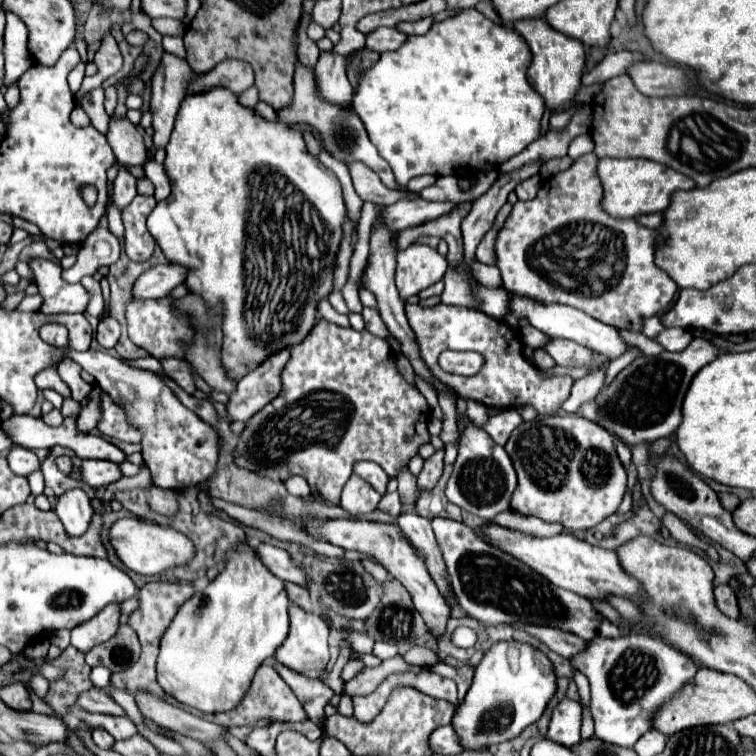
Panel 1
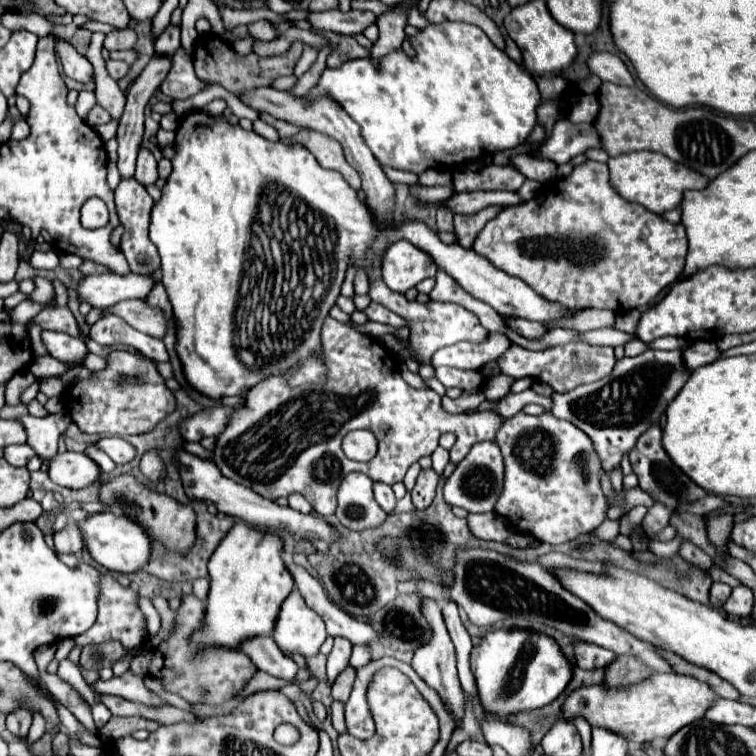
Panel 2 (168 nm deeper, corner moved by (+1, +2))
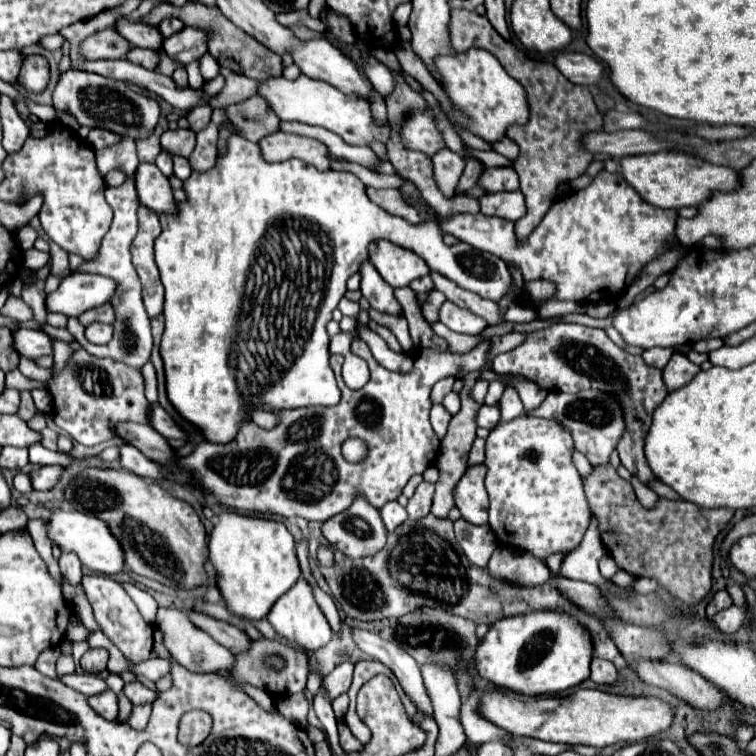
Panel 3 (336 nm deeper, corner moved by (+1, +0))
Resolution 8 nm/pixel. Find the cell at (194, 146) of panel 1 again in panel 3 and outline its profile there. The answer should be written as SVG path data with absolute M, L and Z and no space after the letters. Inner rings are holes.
M231 135L225 157L219 157L211 171L193 171L183 189L187 201L179 203L175 217L159 217L163 233L155 241L155 261L165 287L165 331L159 351L165 367L167 399L175 411L211 443L233 441L239 433L239 425L247 419L245 409L247 413L253 407L281 411L313 405L333 407L339 403L341 393L329 367L329 335L325 325L331 321L333 309L347 291L347 279L357 273L367 259L371 239L389 239L415 251L425 259L429 269L439 271L483 299L499 301L501 295L513 289L511 275L499 257L465 243L447 247L433 221L411 225L401 217L389 215L365 195L365 185L353 173L317 171L299 159L267 163L261 157L259 145L239 135ZM287 217L307 219L325 231L333 247L333 267L301 357L281 375L279 383L245 401L237 395L237 383L227 365L231 343L237 335L237 315L241 311L249 269L267 229Z

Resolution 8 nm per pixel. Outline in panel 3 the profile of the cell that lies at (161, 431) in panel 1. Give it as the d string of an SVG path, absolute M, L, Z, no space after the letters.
M19 329L19 333L13 333L11 347L17 355L27 359L37 359L41 355L51 355L51 341L45 333L37 329Z

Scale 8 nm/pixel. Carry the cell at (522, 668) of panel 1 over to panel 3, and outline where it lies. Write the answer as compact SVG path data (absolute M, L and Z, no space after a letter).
M559 609L511 615L495 621L477 647L477 669L483 679L523 695L559 693L589 679L593 657L591 633Z

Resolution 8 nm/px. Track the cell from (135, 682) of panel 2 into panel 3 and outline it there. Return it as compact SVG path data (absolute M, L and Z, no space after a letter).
M71 673L71 675L63 675L59 677L65 685L81 691L85 697L91 697L91 695L97 695L101 691L107 689L107 683L97 677L97 675L91 675L91 673Z

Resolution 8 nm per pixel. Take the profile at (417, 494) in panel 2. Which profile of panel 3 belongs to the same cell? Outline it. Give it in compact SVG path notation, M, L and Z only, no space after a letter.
M423 481L415 495L409 499L409 505L407 505L407 513L409 513L409 519L413 521L419 521L423 517L429 515L431 511L431 501L433 501L433 491L435 491L435 485L433 483L427 483Z

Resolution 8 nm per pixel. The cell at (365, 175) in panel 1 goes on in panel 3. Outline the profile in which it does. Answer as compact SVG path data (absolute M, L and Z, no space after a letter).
M271 133L259 141L261 155L265 161L275 163L275 161L285 161L291 157L297 157L305 161L307 165L313 165L319 171L327 171L331 159L327 157L327 147L311 137L303 135L293 135L293 133Z

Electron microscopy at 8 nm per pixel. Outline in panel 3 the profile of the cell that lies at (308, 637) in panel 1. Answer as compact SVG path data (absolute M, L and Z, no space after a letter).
M303 577L283 597L279 597L279 601L275 601L275 605L271 607L267 619L283 639L293 641L295 645L299 645L305 651L315 651L315 649L327 645L331 635L333 635L321 607L317 605L317 601L313 597L311 585Z

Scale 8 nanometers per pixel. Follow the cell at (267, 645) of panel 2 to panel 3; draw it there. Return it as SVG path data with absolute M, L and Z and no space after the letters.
M189 611L187 617L189 617L189 621L195 623L201 631L209 633L209 635L211 635L215 641L219 641L223 647L231 649L231 653L243 651L243 649L249 645L249 641L251 641L239 627L233 627L233 625L229 625L229 623L225 623L225 621L219 621L219 619L215 619L215 617L209 617L209 615L201 613L201 611Z

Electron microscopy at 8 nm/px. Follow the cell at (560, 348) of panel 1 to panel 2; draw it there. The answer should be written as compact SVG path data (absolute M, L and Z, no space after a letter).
M509 319L507 325L525 339L541 339L543 335L549 333L549 329L545 325L535 323L535 321L527 321L527 319Z

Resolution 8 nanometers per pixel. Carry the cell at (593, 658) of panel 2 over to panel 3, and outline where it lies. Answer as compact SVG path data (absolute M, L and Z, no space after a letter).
M595 657L591 661L591 681L599 683L599 685L617 685L619 671L611 661Z

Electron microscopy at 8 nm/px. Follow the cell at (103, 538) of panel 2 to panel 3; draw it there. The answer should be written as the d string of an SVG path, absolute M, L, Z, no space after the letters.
M51 509L49 515L47 515L47 537L61 551L75 553L79 557L81 565L87 567L93 573L115 575L115 573L121 573L123 567L125 567L125 563L123 563L123 551L121 551L119 541L109 533L107 525L101 519L97 519L97 517L89 515L89 513Z

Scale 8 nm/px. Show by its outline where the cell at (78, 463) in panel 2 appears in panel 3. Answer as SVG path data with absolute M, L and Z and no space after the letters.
M47 465L47 467L33 469L33 471L29 473L33 489L35 489L35 491L49 491L49 489L57 483L61 471L63 471L63 467L59 467L59 465Z

